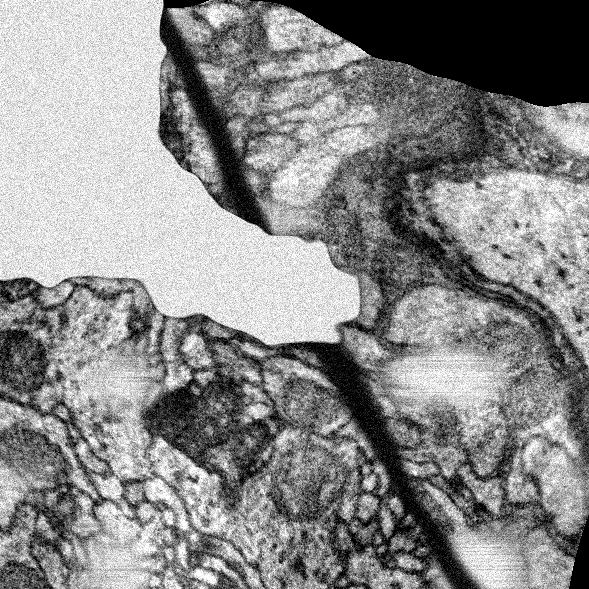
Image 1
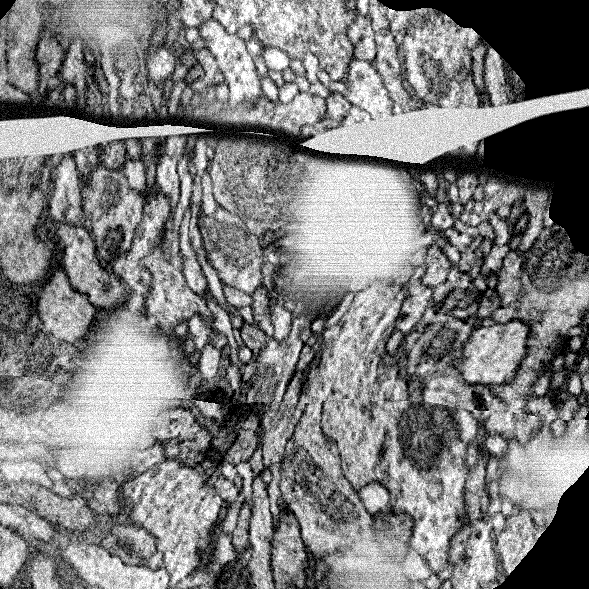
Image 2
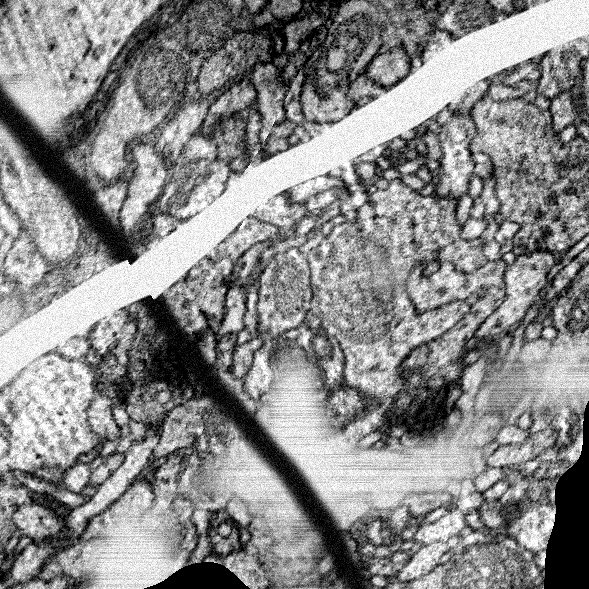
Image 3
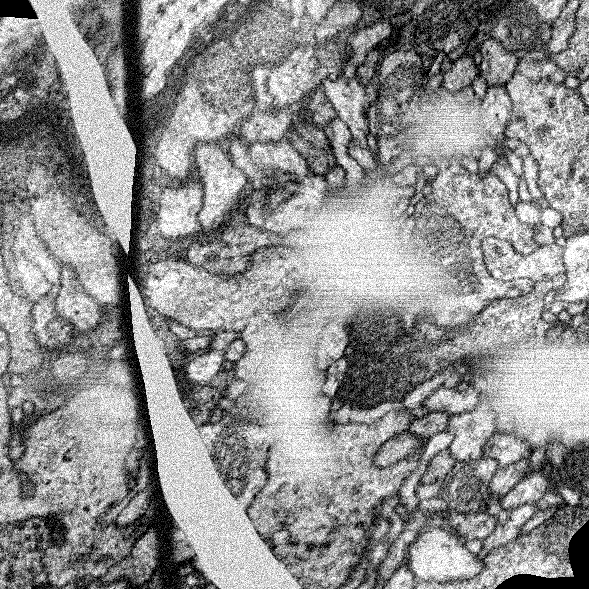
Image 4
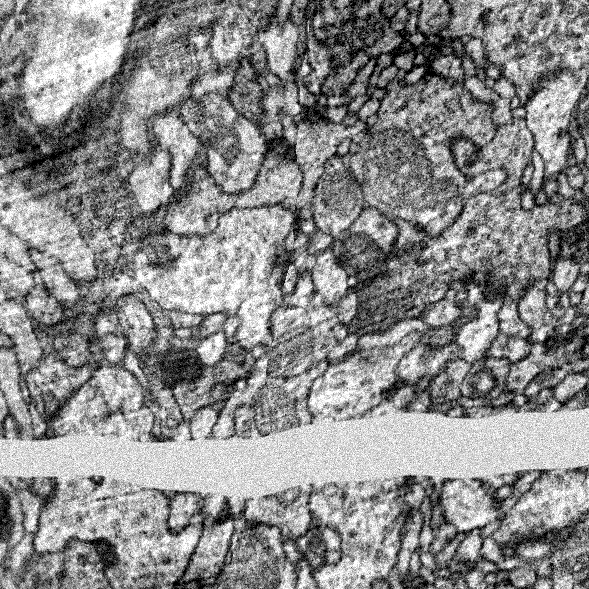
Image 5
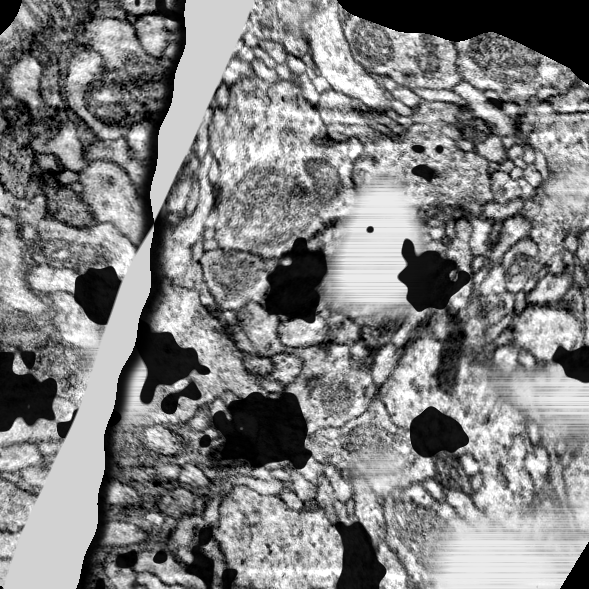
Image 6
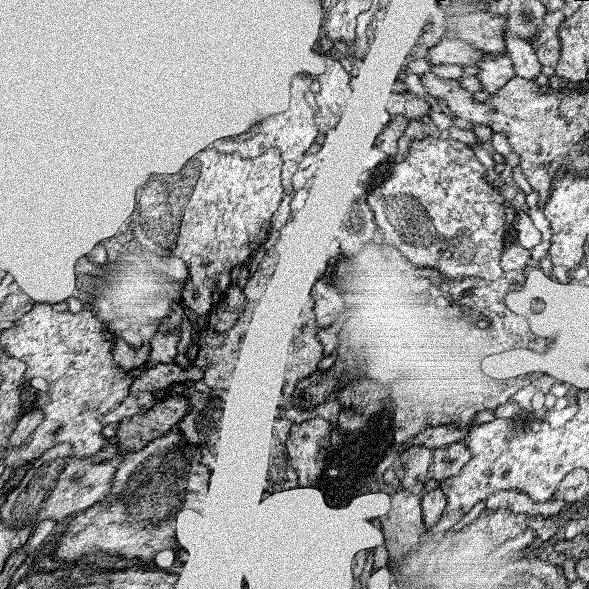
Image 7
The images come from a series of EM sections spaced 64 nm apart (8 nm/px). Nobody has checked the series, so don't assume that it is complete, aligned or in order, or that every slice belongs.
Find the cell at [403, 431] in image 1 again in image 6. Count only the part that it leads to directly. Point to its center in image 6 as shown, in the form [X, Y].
[67, 206]

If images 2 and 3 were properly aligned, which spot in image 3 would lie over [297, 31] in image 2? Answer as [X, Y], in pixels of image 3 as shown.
[527, 199]

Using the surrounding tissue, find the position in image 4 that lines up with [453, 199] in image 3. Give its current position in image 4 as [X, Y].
[502, 184]

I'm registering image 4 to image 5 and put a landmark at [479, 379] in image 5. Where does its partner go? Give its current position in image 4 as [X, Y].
[458, 481]

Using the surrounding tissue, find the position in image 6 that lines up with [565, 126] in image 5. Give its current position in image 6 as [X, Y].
[356, 69]

